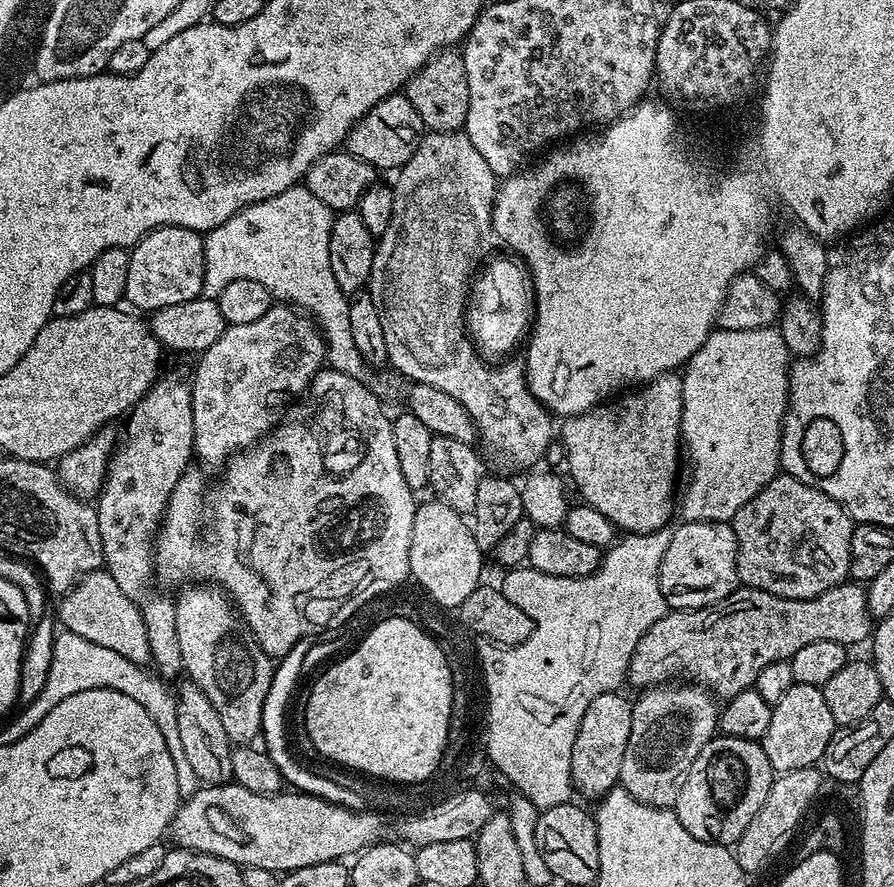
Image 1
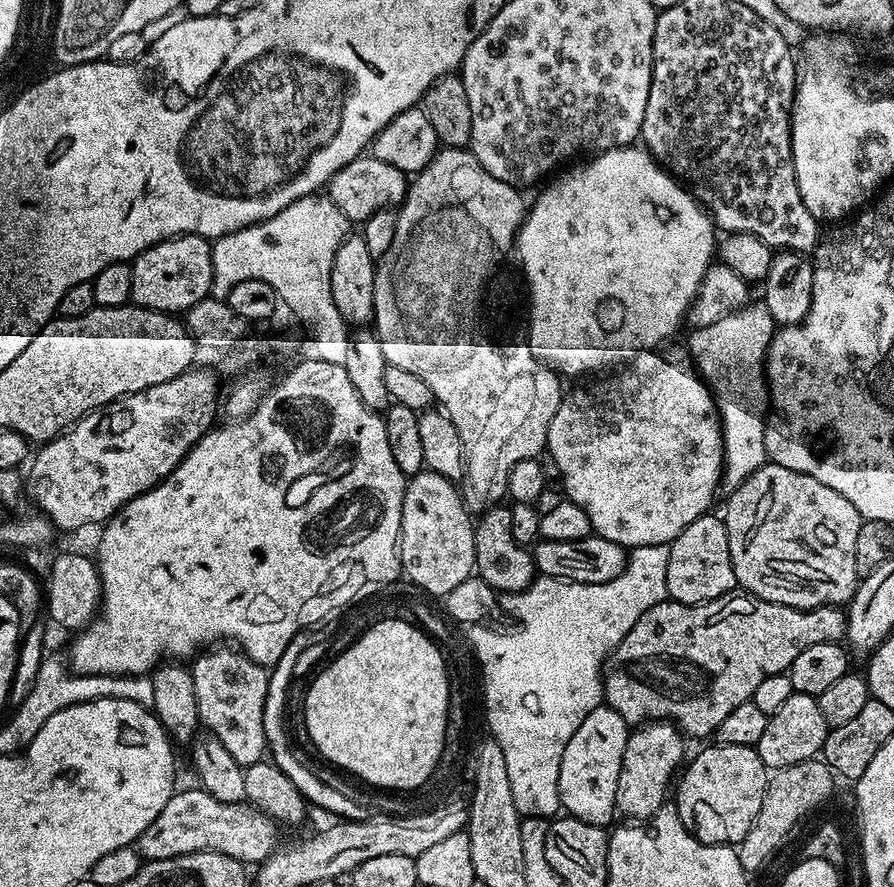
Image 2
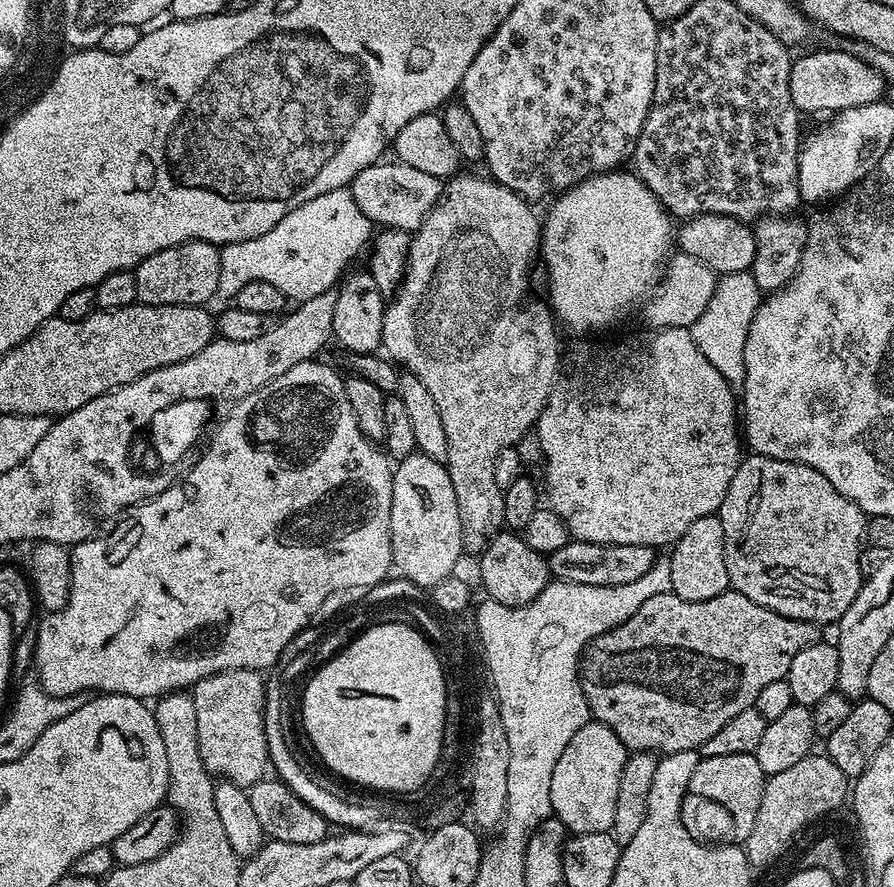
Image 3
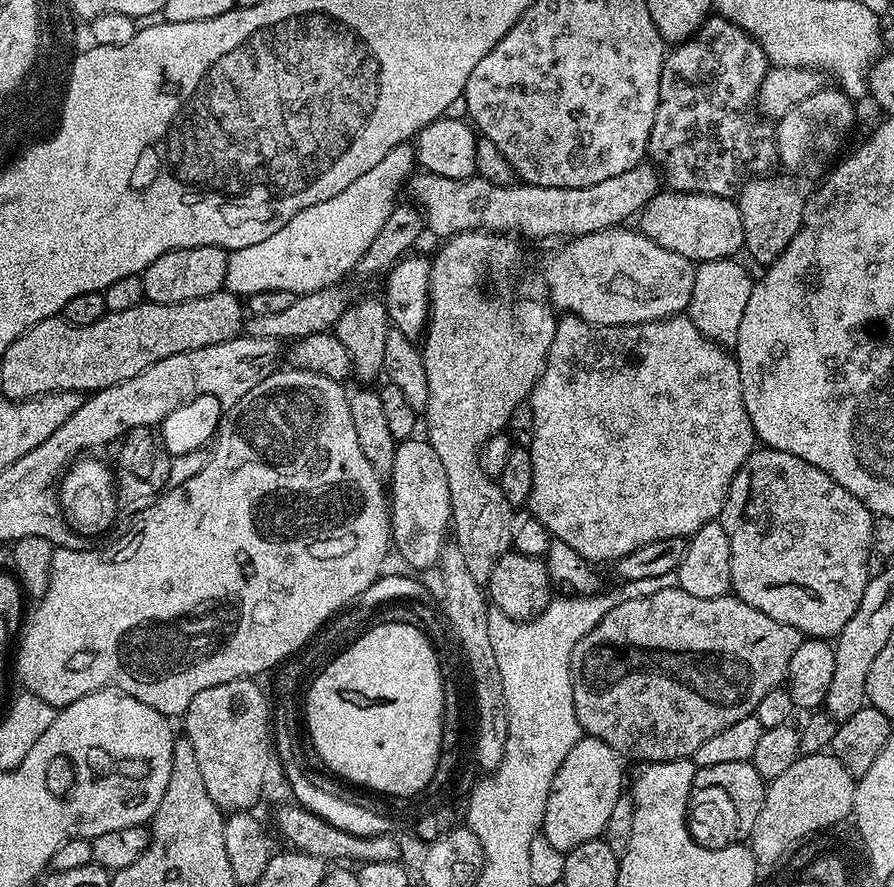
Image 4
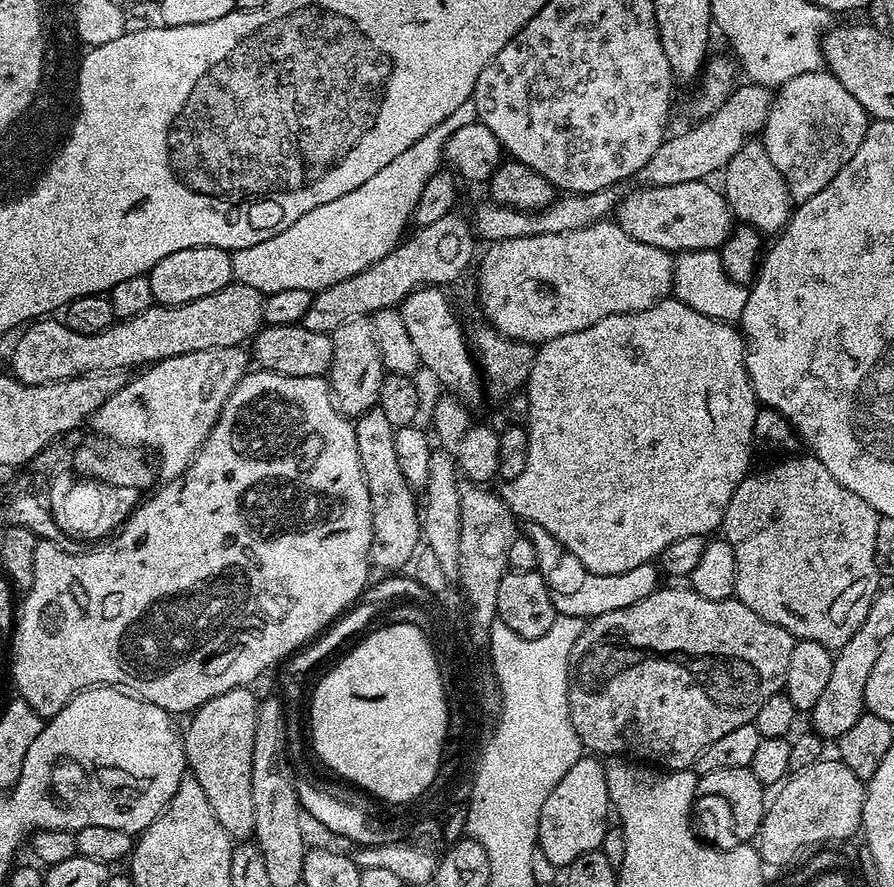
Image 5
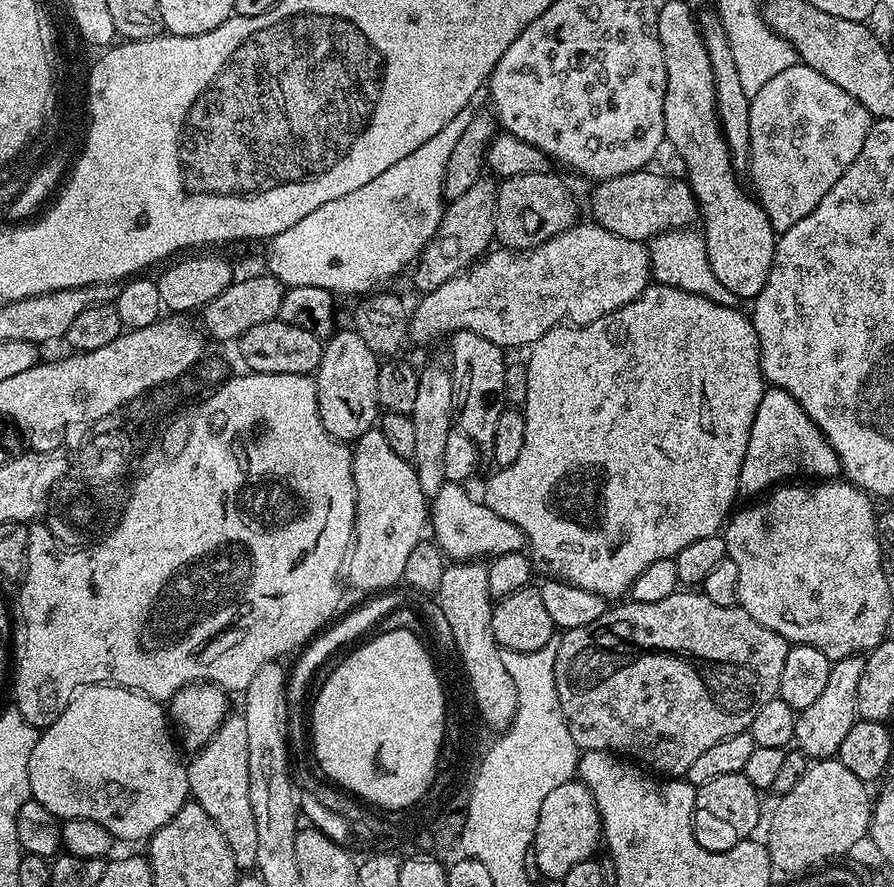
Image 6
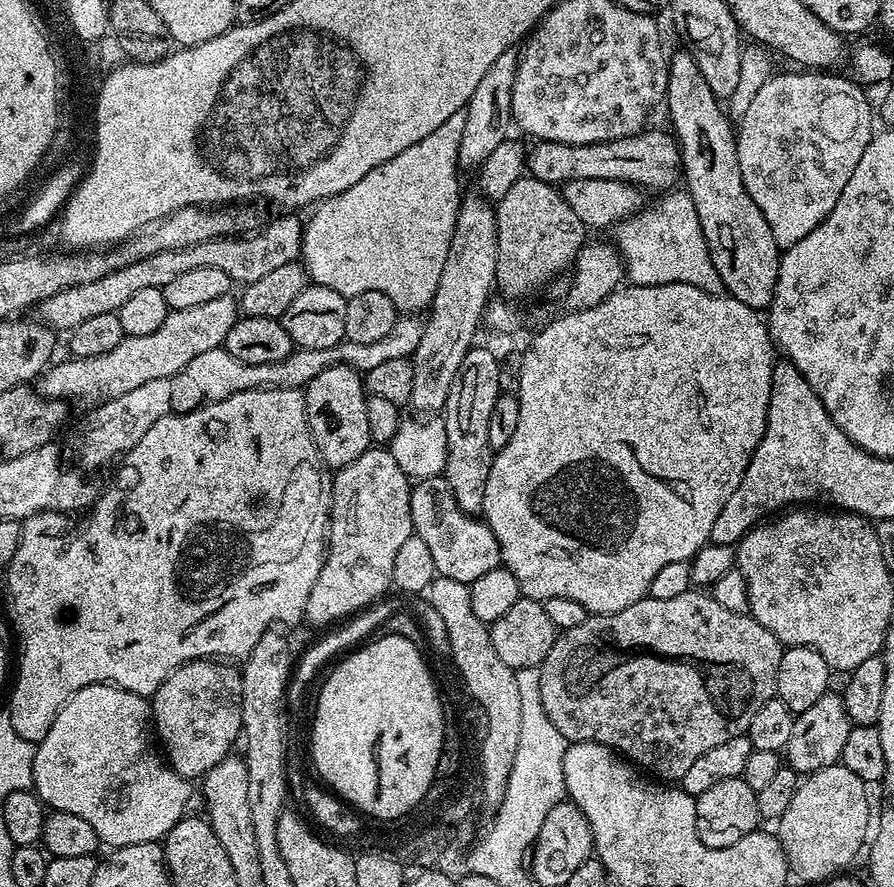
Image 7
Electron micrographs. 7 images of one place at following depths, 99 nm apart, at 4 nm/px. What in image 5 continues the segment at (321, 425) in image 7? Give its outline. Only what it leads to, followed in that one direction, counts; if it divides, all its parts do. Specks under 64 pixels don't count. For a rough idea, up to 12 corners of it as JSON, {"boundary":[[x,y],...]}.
{"boundary":[[371,319],[330,333],[326,377],[349,418],[380,402],[386,375]]}

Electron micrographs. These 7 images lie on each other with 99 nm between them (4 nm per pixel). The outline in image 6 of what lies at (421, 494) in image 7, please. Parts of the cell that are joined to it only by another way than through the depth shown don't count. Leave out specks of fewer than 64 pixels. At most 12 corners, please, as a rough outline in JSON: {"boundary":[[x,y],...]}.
{"boundary":[[457,481],[430,500],[433,541],[470,562],[523,551],[516,523]]}

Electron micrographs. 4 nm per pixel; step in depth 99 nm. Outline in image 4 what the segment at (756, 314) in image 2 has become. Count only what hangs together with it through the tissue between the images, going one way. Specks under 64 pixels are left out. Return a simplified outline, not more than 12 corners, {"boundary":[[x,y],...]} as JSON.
{"boundary":[[739,259],[697,267],[686,309],[707,340],[735,345],[754,276]]}

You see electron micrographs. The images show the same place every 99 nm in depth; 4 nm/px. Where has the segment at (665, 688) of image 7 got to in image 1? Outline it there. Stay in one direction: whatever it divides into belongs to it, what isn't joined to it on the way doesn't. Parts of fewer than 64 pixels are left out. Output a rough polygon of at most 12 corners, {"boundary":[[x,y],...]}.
{"boundary":[[737,587],[669,610],[627,683],[677,678],[726,701],[809,642],[869,639],[868,593]]}

